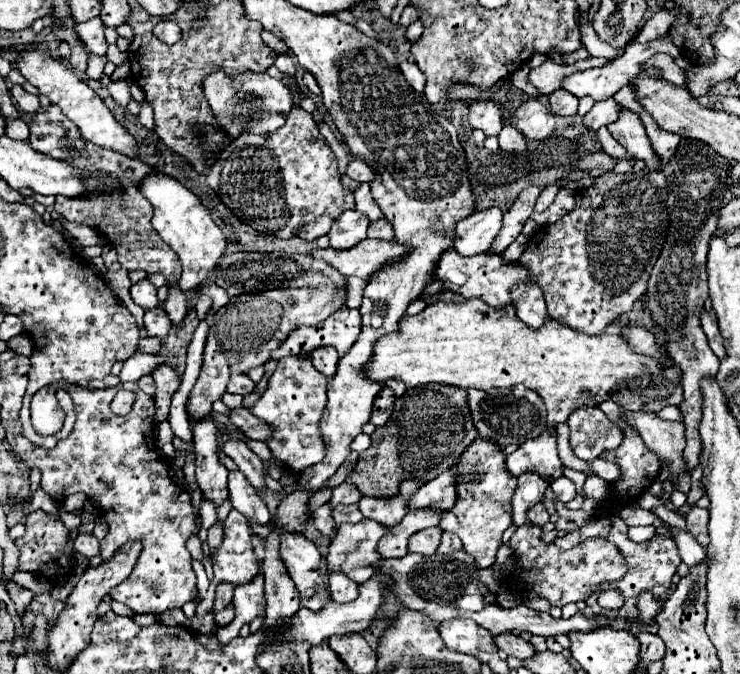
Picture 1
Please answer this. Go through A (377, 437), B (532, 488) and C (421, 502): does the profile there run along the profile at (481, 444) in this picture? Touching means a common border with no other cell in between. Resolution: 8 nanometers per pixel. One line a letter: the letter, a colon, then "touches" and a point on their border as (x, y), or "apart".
A: touches (464, 449)
B: touches (511, 501)
C: touches (455, 490)

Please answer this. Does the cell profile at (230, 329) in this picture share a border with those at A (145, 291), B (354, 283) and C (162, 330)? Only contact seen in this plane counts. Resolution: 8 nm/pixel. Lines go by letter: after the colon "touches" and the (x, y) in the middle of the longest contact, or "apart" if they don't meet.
A: apart
B: touches (347, 293)
C: apart

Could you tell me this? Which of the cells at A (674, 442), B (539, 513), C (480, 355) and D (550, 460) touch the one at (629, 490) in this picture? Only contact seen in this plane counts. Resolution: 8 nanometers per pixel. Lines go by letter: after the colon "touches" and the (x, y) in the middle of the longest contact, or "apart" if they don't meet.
A: touches (641, 437)
B: apart
C: touches (613, 402)
D: apart

